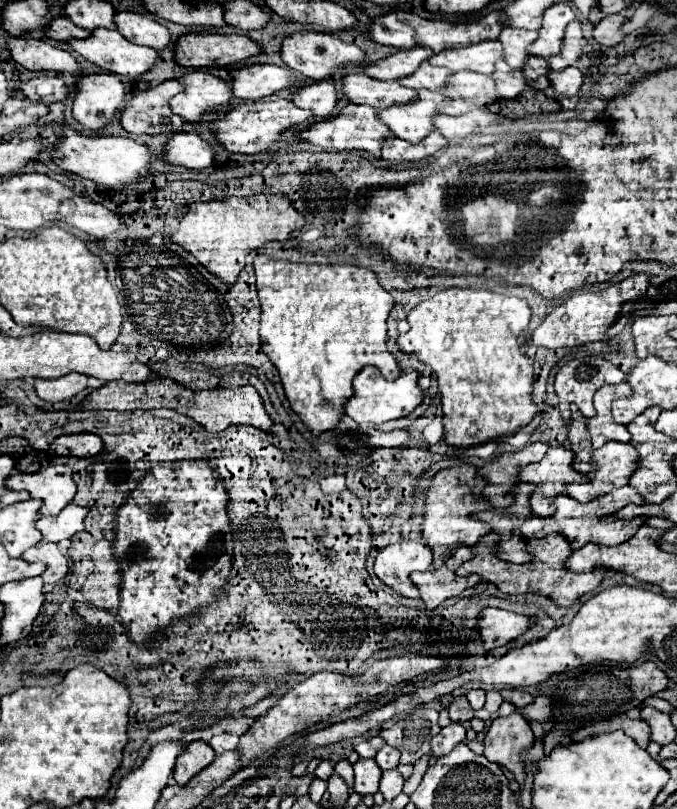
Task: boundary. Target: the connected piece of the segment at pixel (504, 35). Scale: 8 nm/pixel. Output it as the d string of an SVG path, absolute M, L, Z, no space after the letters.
M505 26L499 34L499 42L503 44L503 52L505 52L505 62L511 68L521 68L525 64L527 54L527 46L537 40L537 32L529 32L529 30L519 30L519 28L509 28Z

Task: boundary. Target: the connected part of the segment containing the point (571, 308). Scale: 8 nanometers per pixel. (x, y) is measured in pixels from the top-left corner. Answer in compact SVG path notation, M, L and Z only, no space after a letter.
M633 274L625 278L619 284L613 284L605 290L577 290L571 294L569 300L565 300L561 306L557 306L533 332L529 338L529 344L543 346L543 348L563 348L563 346L583 346L589 342L607 342L609 340L609 328L615 324L615 320L621 314L621 306L625 302L635 302L641 296L645 296L649 288L649 278L645 274Z

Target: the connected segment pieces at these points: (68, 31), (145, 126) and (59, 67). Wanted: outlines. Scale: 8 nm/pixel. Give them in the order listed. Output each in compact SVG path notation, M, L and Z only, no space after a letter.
M59 16L59 18L51 20L51 24L45 26L45 36L49 36L51 40L67 42L69 38L83 38L83 36L89 36L89 32L87 32L85 28L75 26L67 16Z
M165 80L153 88L135 92L133 98L123 108L123 112L119 114L119 124L133 136L139 136L139 134L175 134L177 128L183 126L183 118L177 118L169 108L169 98L173 98L175 92L181 92L181 84L177 84L177 80Z
M9 36L7 48L11 58L27 70L37 70L37 72L53 70L59 74L69 72L73 76L81 74L75 58L69 52L55 48L43 40L33 40L25 36Z

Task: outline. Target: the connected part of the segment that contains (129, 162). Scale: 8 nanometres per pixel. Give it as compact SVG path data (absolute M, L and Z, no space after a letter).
M49 104L49 112L45 118L37 120L37 126L49 126L57 136L57 144L53 146L51 160L69 174L83 176L97 184L103 184L111 190L121 190L127 184L139 182L141 172L149 168L153 162L153 154L145 144L135 142L133 138L113 138L113 136L83 136L81 132L69 128L63 120L63 104Z

